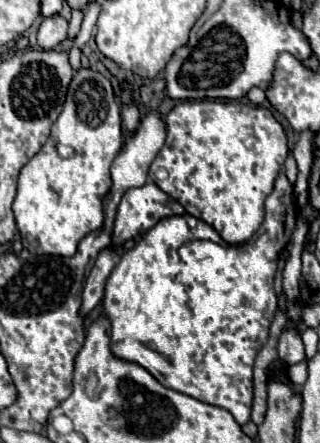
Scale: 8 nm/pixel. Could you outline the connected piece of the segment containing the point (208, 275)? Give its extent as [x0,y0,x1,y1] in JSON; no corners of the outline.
[103,173,295,425]

